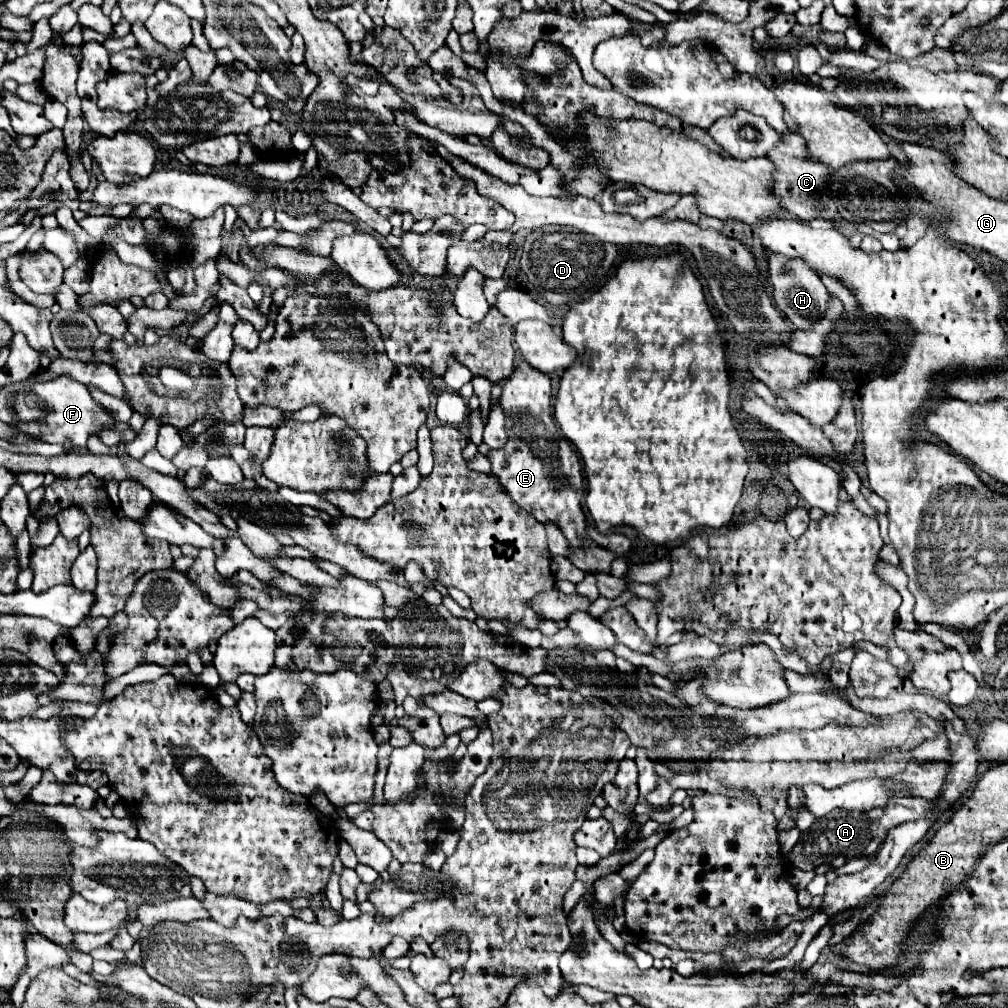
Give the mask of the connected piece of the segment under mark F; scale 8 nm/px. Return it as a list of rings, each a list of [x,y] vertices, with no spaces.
[[[57,378],[57,380],[49,380],[47,384],[35,384],[35,396],[39,398],[39,402],[43,402],[43,406],[47,406],[49,414],[45,416],[45,422],[15,422],[15,426],[19,426],[23,432],[31,434],[31,436],[39,436],[45,442],[51,444],[71,444],[75,448],[79,448],[81,452],[85,452],[87,448],[87,440],[91,436],[95,436],[99,430],[113,430],[115,428],[115,414],[111,410],[107,410],[105,406],[101,406],[99,402],[95,402],[95,398],[91,396],[89,388],[67,380],[67,378]]]

